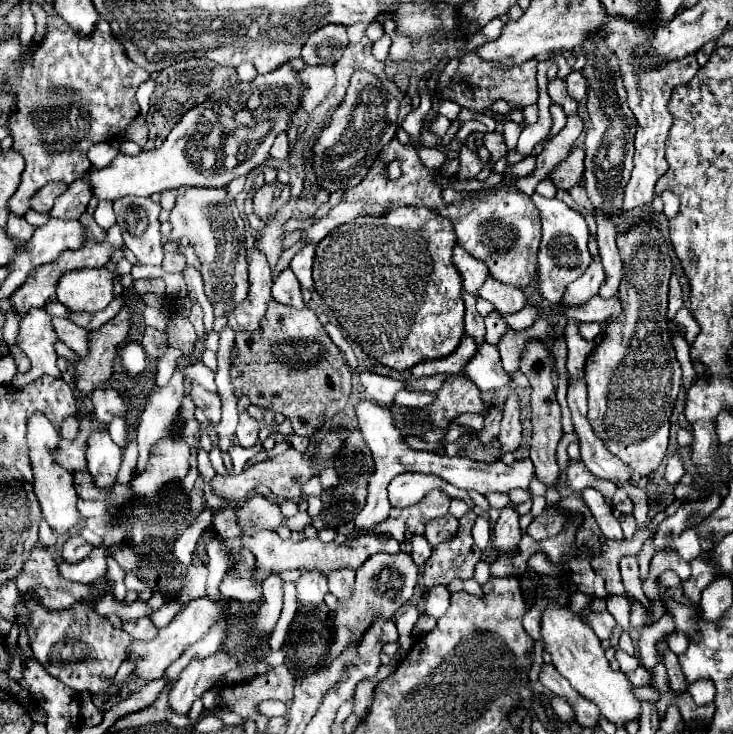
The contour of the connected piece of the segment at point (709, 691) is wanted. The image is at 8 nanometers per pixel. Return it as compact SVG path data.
M700 680L700 682L694 682L692 686L688 686L688 692L692 694L692 698L698 706L704 706L704 704L710 704L714 700L716 688L712 686L710 680Z

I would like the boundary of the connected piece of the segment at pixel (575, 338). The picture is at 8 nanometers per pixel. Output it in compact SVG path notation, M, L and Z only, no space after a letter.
M570 318L566 322L566 328L564 328L564 340L566 340L566 346L568 346L566 368L568 368L570 378L576 378L576 374L580 374L580 370L584 368L586 354L588 354L588 350L592 350L592 342L588 342L580 336L578 326L580 326L580 320Z

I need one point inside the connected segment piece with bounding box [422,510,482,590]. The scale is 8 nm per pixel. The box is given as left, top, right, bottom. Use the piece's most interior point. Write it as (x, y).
(455, 559)

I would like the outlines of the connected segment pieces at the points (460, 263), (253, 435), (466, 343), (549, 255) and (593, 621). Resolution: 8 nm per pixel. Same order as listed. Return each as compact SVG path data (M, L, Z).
M460 244L454 250L454 262L462 272L464 278L464 290L470 292L472 296L478 296L478 290L482 288L482 284L490 278L490 270L486 266L486 262L470 256Z
M248 412L240 414L240 424L236 428L236 438L242 446L254 446L258 442L258 432L260 432L262 420L252 418Z
M464 334L462 342L458 344L458 348L452 354L448 354L440 360L424 360L424 362L416 364L410 372L416 378L434 376L434 374L462 374L462 370L470 362L472 354L476 354L476 342L472 342L472 338L468 338Z
M532 194L530 198L534 206L540 210L540 218L542 218L542 244L538 250L538 270L540 270L538 290L546 300L560 302L566 286L574 282L576 278L580 278L592 260L588 252L590 230L584 216L572 210L570 206L566 206L564 202L556 198L548 200L548 198L542 198L540 194Z
M584 608L584 610L582 610L582 614L586 614L586 618L588 618L588 622L590 622L592 630L596 632L596 636L598 636L600 640L610 638L610 634L614 632L614 628L618 626L618 624L616 624L616 620L614 620L608 612L598 614L598 612L592 612L590 608Z

